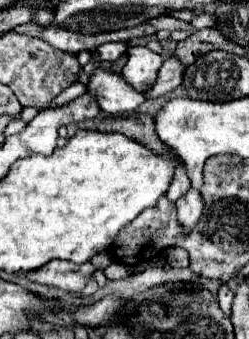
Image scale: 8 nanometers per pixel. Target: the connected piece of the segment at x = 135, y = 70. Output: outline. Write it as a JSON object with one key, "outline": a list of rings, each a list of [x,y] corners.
{"outline":[[[129,46],[127,48],[127,64],[121,76],[133,86],[137,92],[149,90],[151,82],[157,80],[157,70],[163,64],[163,56],[151,52],[147,46]]]}

